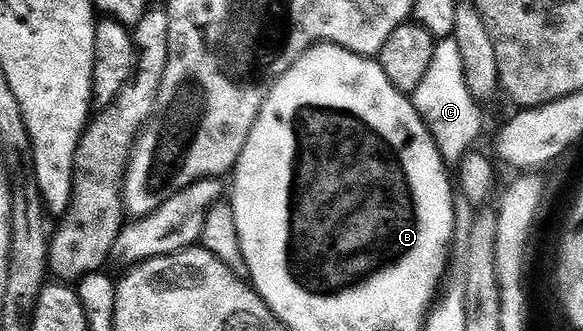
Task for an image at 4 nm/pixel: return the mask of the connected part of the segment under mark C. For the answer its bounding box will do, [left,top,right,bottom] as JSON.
[412,37,484,158]

